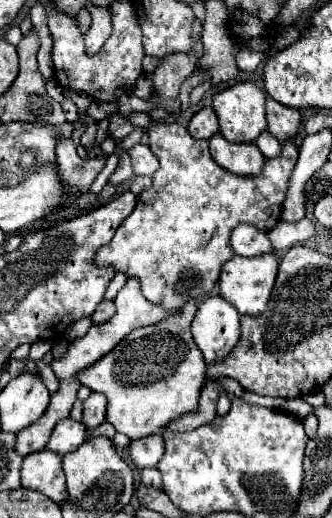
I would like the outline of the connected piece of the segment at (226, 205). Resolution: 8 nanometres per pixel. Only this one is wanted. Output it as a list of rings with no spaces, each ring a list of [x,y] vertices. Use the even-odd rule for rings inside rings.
[[[157,124],[149,128],[149,146],[161,164],[153,174],[153,186],[139,196],[135,210],[117,228],[113,240],[95,254],[95,264],[111,264],[119,272],[137,276],[141,280],[143,296],[149,302],[161,304],[167,310],[179,310],[187,300],[203,302],[211,294],[219,280],[221,266],[233,258],[229,234],[237,224],[247,222],[263,232],[269,232],[279,222],[299,148],[295,140],[285,140],[281,144],[281,154],[267,158],[259,176],[237,176],[215,164],[209,154],[207,140],[191,138],[187,128],[181,124]]]

